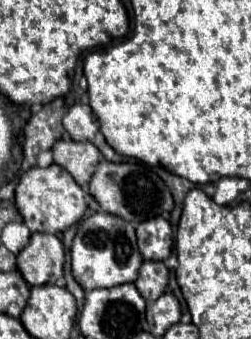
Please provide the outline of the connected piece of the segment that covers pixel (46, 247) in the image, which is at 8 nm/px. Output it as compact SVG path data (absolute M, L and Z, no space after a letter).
M32 234L28 246L18 254L18 270L30 286L54 284L64 272L64 248L62 242L52 234Z

